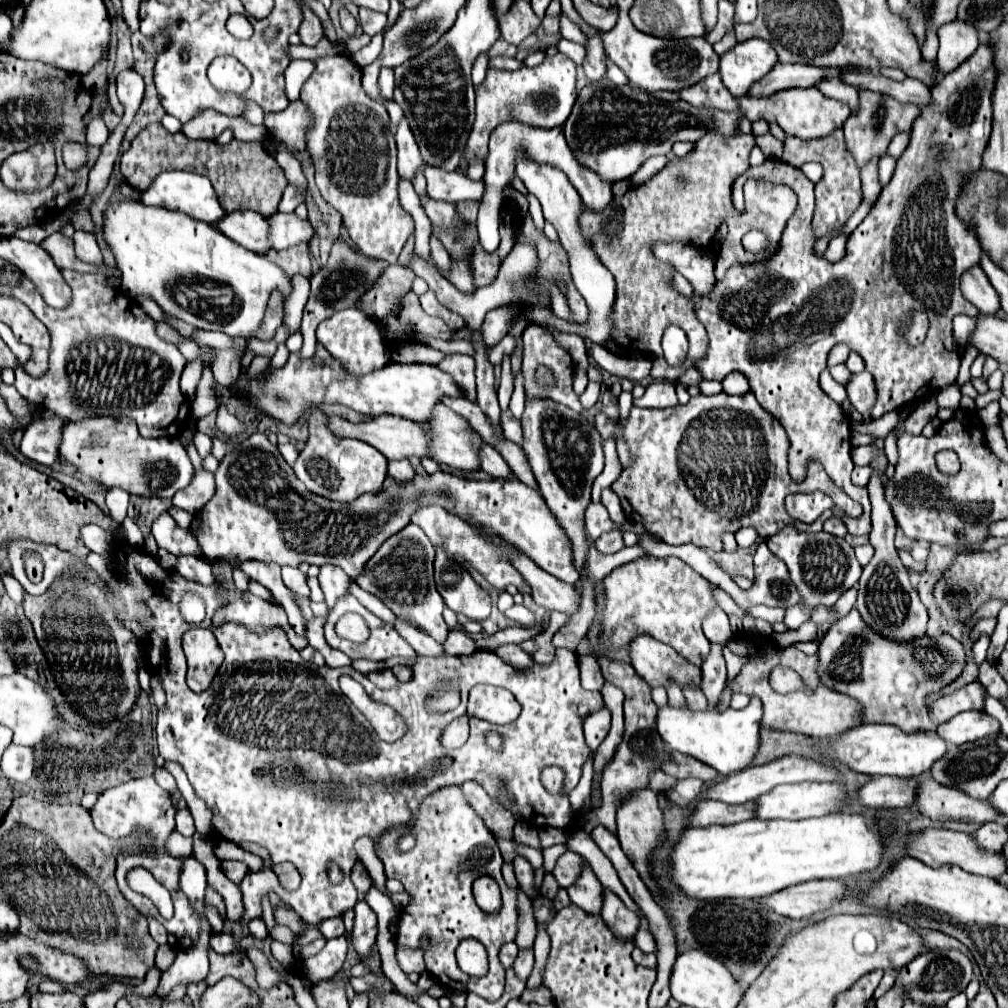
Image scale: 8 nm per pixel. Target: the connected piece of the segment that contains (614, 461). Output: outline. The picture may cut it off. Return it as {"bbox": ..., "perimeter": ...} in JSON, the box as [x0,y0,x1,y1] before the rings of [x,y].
{"bbox":[593,437,621,501],"perimeter":[[[609,437],[603,443],[603,451],[605,451],[605,469],[593,483],[593,501],[601,501],[601,491],[605,487],[611,487],[611,483],[621,473],[621,463],[619,463],[619,457],[617,457],[617,451],[615,451],[615,439],[613,437]]]}

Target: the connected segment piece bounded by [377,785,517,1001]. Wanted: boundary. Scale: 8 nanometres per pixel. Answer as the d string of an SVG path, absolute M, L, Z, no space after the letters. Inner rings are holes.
M457 785L455 787L443 787L443 789L437 789L435 793L431 793L427 799L423 799L419 811L409 819L409 823L391 827L389 831L385 831L385 835L381 835L377 839L377 857L383 861L385 877L401 881L405 885L405 891L411 895L409 905L403 909L403 915L399 915L397 943L407 945L407 947L419 947L421 937L427 937L429 939L429 947L425 949L427 971L433 973L445 989L477 993L487 1001L497 1001L501 997L505 985L505 969L499 963L499 949L501 949L503 943L515 939L515 931L517 931L517 893L511 893L509 887L505 885L505 881L501 877L503 859L501 859L497 841L489 833L489 829L485 827L483 819L467 803L467 799L463 797L461 787L457 787ZM405 835L415 837L415 847L409 849L409 851L399 851L397 843ZM475 867L487 867L487 875L493 877L501 887L503 903L501 903L501 909L497 913L481 911L477 907L475 899L473 899L471 885L479 875ZM469 937L481 941L487 947L487 955L489 955L489 973L487 973L487 977L469 977L467 973L463 973L459 969L459 965L455 961L457 943L461 943L463 939L469 939Z

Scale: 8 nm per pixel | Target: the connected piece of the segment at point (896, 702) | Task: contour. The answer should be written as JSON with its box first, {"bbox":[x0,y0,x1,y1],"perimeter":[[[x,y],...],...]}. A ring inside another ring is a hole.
{"bbox":[819,609,965,731],"perimeter":[[[851,609],[839,619],[819,641],[821,681],[827,687],[857,699],[863,705],[869,723],[891,723],[903,731],[933,727],[925,699],[953,683],[963,667],[965,649],[951,635],[941,633],[939,641],[931,639],[927,633],[913,641],[887,641],[863,621],[857,609]]]}

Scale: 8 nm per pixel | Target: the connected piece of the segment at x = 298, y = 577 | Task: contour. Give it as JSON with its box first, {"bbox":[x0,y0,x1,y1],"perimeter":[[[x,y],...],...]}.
{"bbox":[283,567,309,597],"perimeter":[[[283,567],[283,583],[295,593],[309,597],[309,587],[305,583],[305,575],[297,567]]]}

